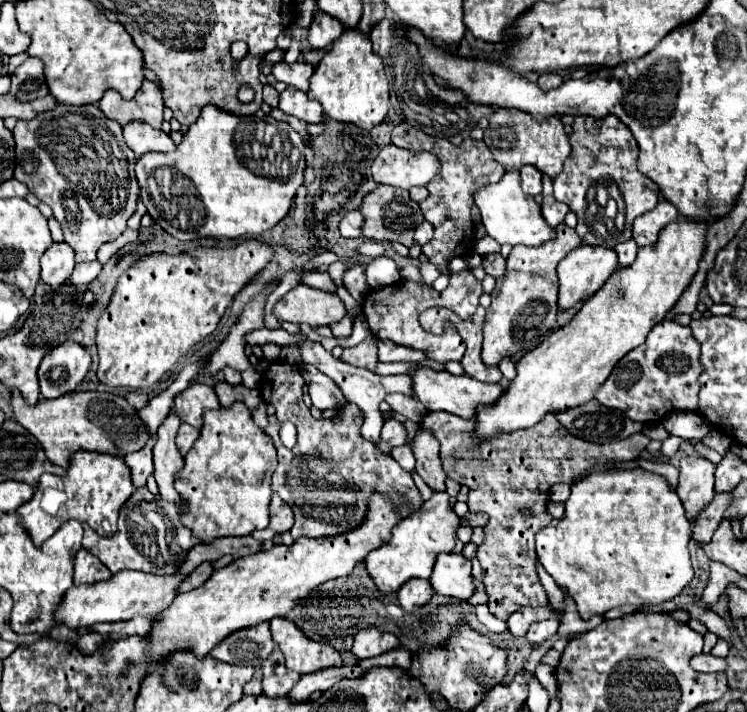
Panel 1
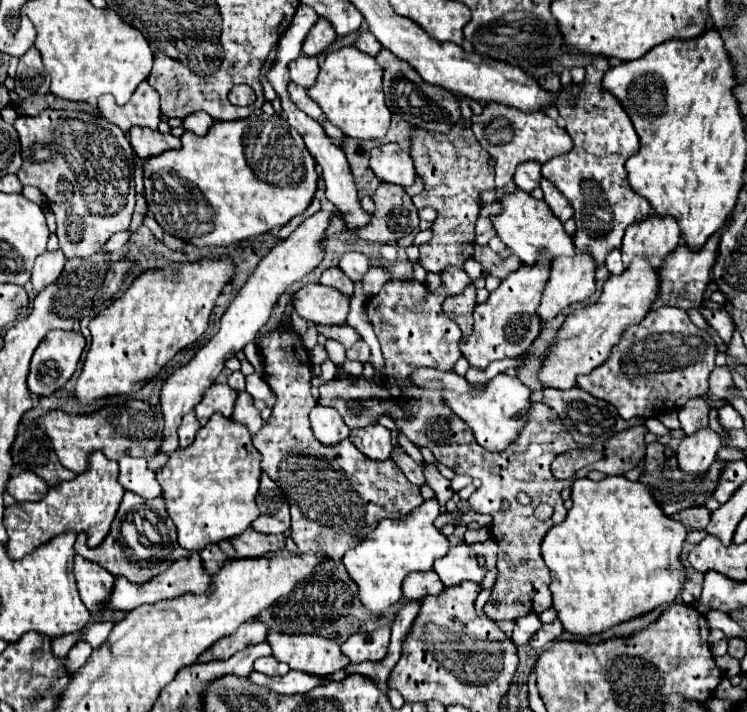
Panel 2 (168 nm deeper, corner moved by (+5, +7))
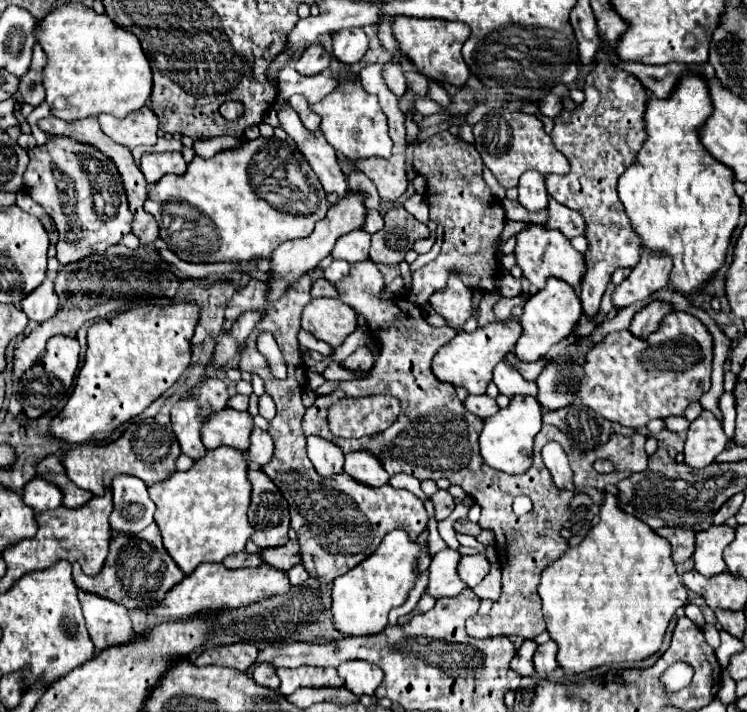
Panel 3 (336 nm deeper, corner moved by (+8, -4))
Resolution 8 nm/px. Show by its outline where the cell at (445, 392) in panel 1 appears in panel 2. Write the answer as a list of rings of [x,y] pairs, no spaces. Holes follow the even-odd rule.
[[[497,374],[493,380],[489,380],[481,390],[475,392],[467,392],[465,396],[451,392],[451,390],[441,390],[445,404],[449,404],[449,408],[469,424],[469,428],[475,432],[477,442],[491,450],[491,452],[501,452],[505,450],[519,434],[519,430],[523,428],[523,420],[519,420],[517,416],[529,408],[529,388],[525,384],[521,384],[519,378],[511,378],[507,374]]]

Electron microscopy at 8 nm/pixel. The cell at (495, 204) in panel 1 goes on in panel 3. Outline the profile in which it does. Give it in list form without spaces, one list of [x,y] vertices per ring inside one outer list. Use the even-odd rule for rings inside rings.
[[[530,225],[522,233],[518,233],[516,237],[518,237],[518,243],[516,243],[516,249],[514,249],[516,261],[522,267],[524,277],[532,285],[536,285],[538,289],[542,289],[548,277],[562,279],[564,283],[572,285],[574,289],[580,285],[580,279],[584,279],[584,267],[586,267],[586,263],[584,263],[584,255],[578,253],[572,247],[572,243],[570,243],[568,237],[560,235],[560,231],[556,231],[556,229],[550,231],[550,229],[542,227],[542,225]]]

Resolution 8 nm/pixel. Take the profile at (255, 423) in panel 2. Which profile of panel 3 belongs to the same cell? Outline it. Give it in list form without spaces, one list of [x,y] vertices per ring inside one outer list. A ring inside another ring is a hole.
[[[254,427],[254,431],[252,431],[252,445],[250,445],[250,451],[248,451],[248,459],[254,461],[256,465],[264,467],[266,463],[270,463],[272,451],[274,451],[274,443],[272,443],[270,433]]]

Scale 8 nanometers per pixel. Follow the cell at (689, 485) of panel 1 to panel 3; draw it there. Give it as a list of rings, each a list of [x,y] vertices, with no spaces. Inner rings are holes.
[[[702,411],[702,415],[690,423],[684,447],[684,463],[690,467],[706,467],[726,449],[726,443],[728,437],[720,421],[710,411]]]

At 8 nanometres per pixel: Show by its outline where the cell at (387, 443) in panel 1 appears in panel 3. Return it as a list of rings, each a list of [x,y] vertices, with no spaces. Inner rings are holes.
[[[354,451],[354,453],[346,455],[344,471],[348,475],[352,475],[352,479],[356,479],[358,483],[364,483],[368,487],[382,487],[390,481],[390,475],[384,471],[380,461],[366,451]]]

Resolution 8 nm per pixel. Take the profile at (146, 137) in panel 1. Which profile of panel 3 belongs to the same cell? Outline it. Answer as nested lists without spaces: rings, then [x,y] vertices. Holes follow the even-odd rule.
[[[148,153],[140,161],[140,171],[144,173],[148,183],[156,183],[168,173],[184,175],[186,161],[180,153]]]

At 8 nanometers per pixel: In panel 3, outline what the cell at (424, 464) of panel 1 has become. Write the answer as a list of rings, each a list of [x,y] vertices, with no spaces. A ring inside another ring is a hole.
[[[438,491],[432,495],[432,503],[436,509],[436,521],[444,521],[452,511],[454,511],[454,497],[448,491]]]

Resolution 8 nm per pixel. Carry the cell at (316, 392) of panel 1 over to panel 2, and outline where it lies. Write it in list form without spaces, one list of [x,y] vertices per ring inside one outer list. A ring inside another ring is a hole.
[[[317,404],[311,414],[311,428],[315,432],[315,438],[321,444],[337,444],[339,440],[349,436],[349,428],[339,416],[339,412],[333,406],[321,406]]]

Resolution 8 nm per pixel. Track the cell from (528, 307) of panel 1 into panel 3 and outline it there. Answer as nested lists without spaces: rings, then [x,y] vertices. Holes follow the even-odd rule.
[[[496,321],[488,327],[478,327],[474,333],[458,333],[450,343],[440,347],[440,351],[432,359],[432,371],[436,379],[442,379],[442,383],[450,383],[454,387],[464,387],[470,395],[484,395],[486,385],[492,381],[494,367],[504,361],[504,357],[512,351],[516,345],[516,339],[520,337],[522,327],[520,321]]]

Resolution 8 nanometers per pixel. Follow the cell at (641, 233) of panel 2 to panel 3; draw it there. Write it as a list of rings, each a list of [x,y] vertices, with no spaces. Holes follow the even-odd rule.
[[[644,255],[638,265],[632,269],[630,277],[620,283],[612,293],[612,303],[620,311],[634,301],[642,301],[652,293],[668,287],[668,275],[672,271],[670,257]]]

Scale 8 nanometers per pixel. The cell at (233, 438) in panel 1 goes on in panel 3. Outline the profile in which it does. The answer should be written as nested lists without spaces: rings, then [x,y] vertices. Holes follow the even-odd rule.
[[[218,447],[218,449],[210,449],[206,457],[198,459],[192,469],[176,471],[164,483],[156,483],[148,487],[148,493],[156,503],[154,521],[160,529],[162,543],[168,555],[172,555],[174,563],[184,571],[184,575],[190,575],[200,563],[222,563],[228,555],[244,551],[244,545],[254,531],[246,517],[250,505],[250,491],[252,491],[246,469],[248,469],[248,461],[242,451],[236,451],[232,447]]]

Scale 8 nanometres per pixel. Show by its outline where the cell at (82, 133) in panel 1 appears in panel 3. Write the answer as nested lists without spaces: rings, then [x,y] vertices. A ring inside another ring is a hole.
[[[52,137],[46,145],[28,151],[30,165],[24,173],[24,191],[46,209],[60,233],[56,259],[66,265],[90,253],[102,253],[130,233],[132,213],[120,173],[98,149],[68,137]]]

